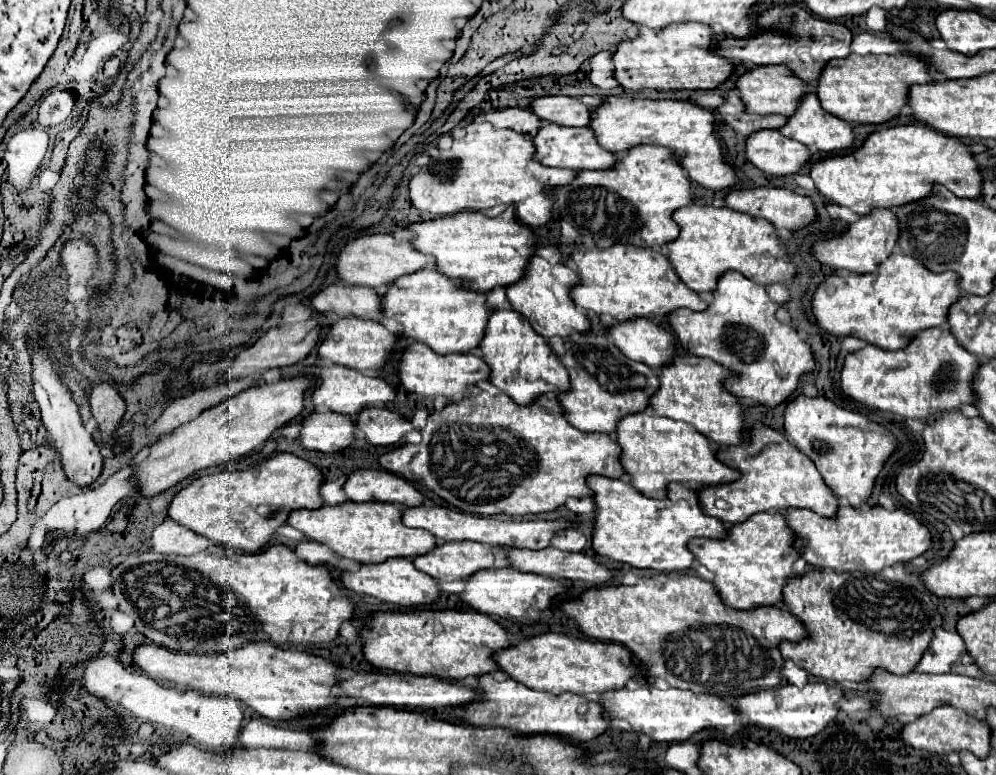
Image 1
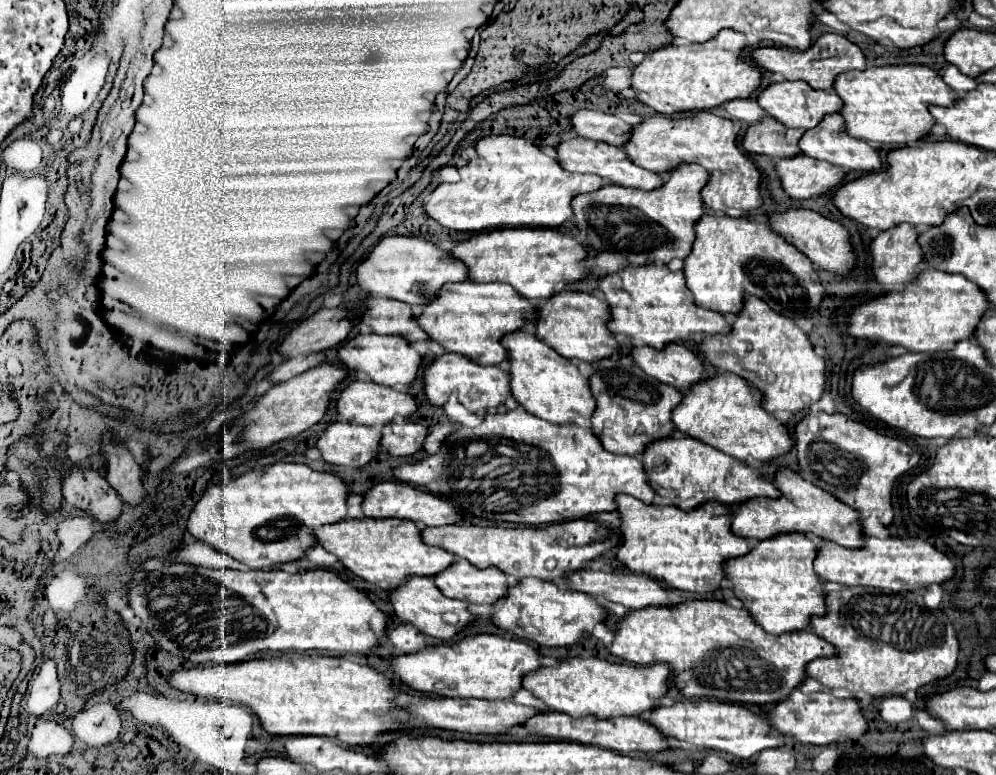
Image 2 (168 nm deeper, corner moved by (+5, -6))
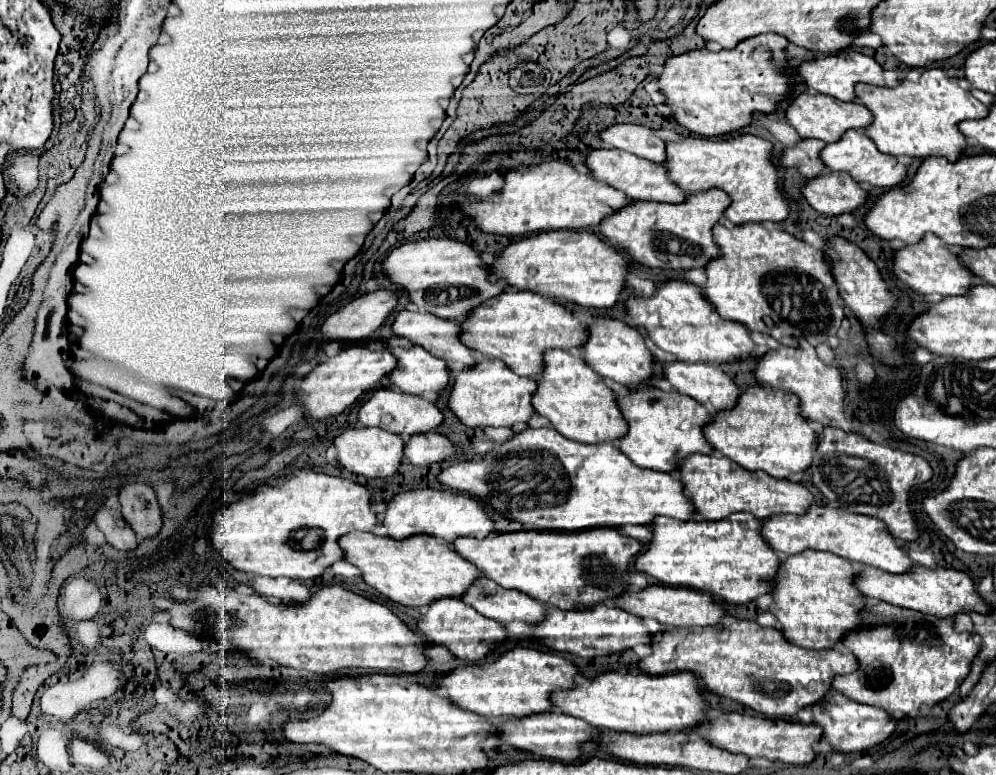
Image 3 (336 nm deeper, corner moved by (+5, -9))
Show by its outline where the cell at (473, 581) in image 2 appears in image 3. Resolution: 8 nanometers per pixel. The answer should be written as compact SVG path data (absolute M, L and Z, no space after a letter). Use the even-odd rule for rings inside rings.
M484 577L480 585L472 585L468 597L462 597L462 601L480 615L500 623L524 621L528 625L538 625L546 617L546 605L532 601L532 597L524 597L524 593L512 593L512 589L504 589L488 577Z

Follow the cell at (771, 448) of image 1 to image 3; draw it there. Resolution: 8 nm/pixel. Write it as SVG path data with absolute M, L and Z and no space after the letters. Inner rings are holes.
M814 505L804 517L792 517L792 515L774 517L772 521L762 521L762 535L782 559L798 555L806 549L814 549L814 551L830 551L844 559L870 565L888 573L908 573L914 567L912 559L890 535L884 521L848 513L842 509Z

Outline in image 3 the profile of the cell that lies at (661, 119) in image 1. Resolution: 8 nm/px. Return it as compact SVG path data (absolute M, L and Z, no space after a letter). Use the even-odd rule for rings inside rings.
M736 133L736 137L716 139L686 137L682 141L668 143L668 161L664 165L672 181L686 193L708 191L714 187L726 191L732 197L732 205L724 217L736 225L762 221L780 223L790 215L790 205L778 187L774 147L766 139L740 133Z

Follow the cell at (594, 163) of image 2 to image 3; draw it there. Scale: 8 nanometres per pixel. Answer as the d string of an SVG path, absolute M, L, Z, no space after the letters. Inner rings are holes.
M594 149L588 153L586 165L598 181L604 181L612 185L614 189L628 193L628 197L632 197L634 201L662 201L662 203L684 203L686 201L686 193L676 183L670 181L664 165L652 163L632 153L616 151L616 149Z

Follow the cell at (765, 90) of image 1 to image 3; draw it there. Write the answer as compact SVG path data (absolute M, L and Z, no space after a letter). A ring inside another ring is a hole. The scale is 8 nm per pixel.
M802 93L798 95L788 111L786 111L788 123L798 131L800 137L814 137L814 139L822 139L826 143L836 143L842 139L842 135L848 129L866 129L872 123L872 113L860 105L860 103L844 103L838 101L830 95L812 95L812 93Z

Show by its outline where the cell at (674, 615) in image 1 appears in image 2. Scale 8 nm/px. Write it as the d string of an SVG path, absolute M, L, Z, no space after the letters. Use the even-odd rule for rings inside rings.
M688 600L674 606L646 606L640 610L630 610L620 618L614 640L608 646L608 652L624 658L632 664L656 664L666 662L672 666L672 682L686 698L716 698L724 702L740 704L776 704L788 698L790 690L796 688L804 678L804 668L814 658L828 658L836 650L820 640L812 630L784 632L780 636L768 634L756 626L746 610L730 608L724 602L716 600ZM724 648L732 648L732 654L718 654Z

